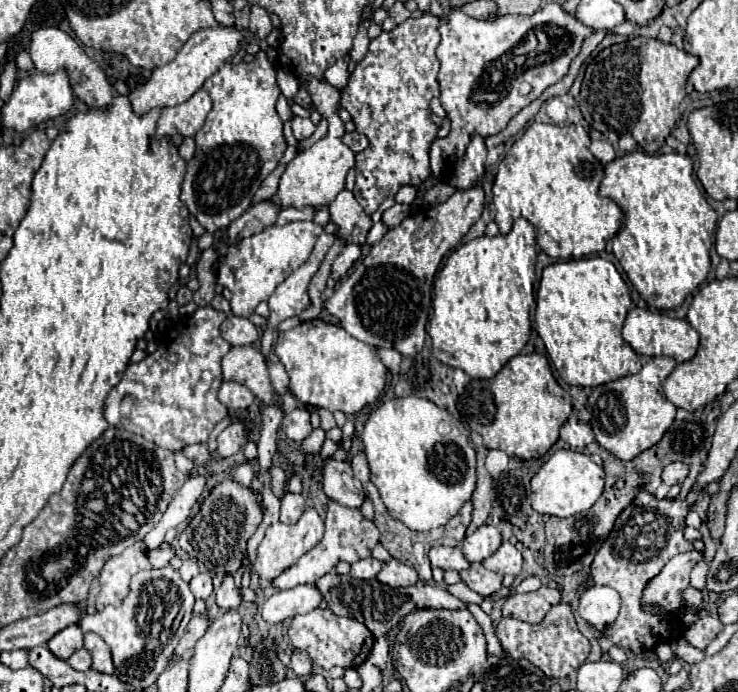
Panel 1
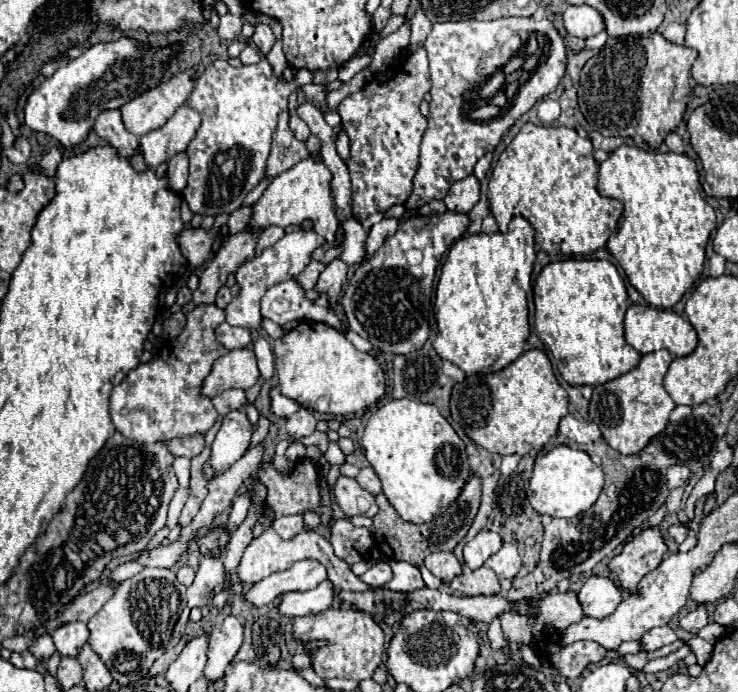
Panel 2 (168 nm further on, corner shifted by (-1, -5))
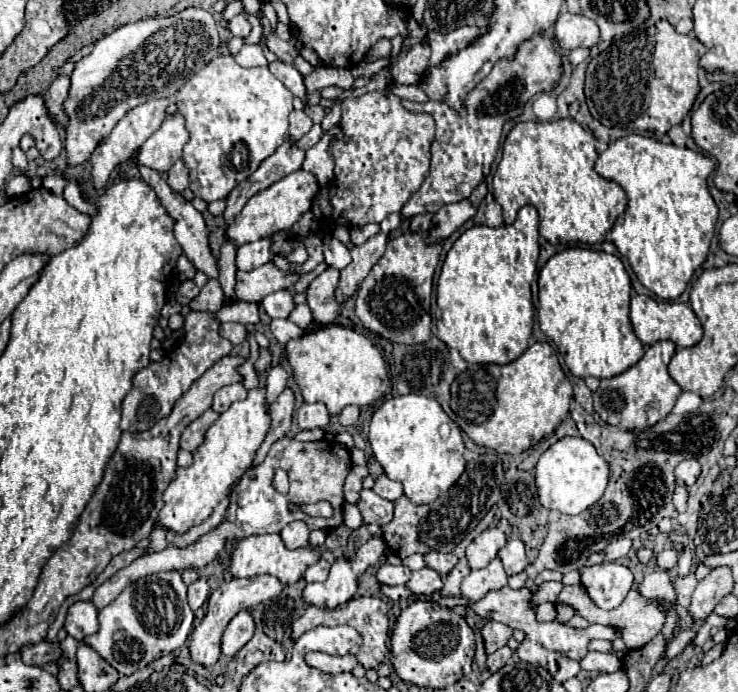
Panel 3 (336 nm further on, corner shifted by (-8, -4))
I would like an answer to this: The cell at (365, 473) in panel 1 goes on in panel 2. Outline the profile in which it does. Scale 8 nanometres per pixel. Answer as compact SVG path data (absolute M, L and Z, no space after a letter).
M373 467L361 469L359 475L357 475L357 483L359 483L363 489L367 489L369 493L373 493L373 495L381 493L381 483L379 483L379 477L377 477L377 473L373 471Z

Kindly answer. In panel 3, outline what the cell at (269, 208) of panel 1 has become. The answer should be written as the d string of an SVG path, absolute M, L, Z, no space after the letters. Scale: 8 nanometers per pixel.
M208 280L200 294L188 304L192 312L216 312L224 304L224 292L218 280Z

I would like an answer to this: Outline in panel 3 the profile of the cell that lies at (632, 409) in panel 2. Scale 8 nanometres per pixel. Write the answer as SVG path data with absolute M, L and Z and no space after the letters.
M672 340L656 342L646 348L644 356L632 368L602 380L600 388L594 392L594 410L600 414L600 418L610 426L636 432L666 418L682 392L682 388L668 374L668 362L674 352L676 344Z

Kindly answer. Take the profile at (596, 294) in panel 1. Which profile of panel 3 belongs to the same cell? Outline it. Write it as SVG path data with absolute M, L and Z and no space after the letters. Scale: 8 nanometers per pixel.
M566 248L554 254L538 272L538 324L540 330L558 346L568 370L576 378L612 378L634 366L642 354L644 344L636 338L628 312L630 312L630 276L622 260L614 254L590 248Z

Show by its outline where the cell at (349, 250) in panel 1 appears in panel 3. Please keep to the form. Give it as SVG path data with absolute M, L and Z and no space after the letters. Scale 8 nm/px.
M326 268L320 276L316 276L306 288L306 304L312 310L312 316L320 324L332 324L340 314L340 304L334 300L334 288L338 284L340 272L334 268Z

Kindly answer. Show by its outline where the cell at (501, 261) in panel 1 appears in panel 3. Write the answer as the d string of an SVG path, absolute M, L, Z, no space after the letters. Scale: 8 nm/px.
M524 206L520 212L518 212L518 218L514 220L514 224L510 226L500 226L500 228L490 228L490 226L472 226L468 228L456 242L454 246L448 250L446 254L446 260L442 264L442 270L440 270L440 276L438 276L438 284L436 284L436 304L438 308L442 310L442 316L440 320L436 322L436 336L446 342L450 348L458 350L460 356L470 362L470 364L508 364L512 360L516 360L526 348L528 348L528 338L532 334L532 324L534 324L534 304L532 304L532 294L530 294L530 284L532 280L536 278L536 260L540 254L540 234L538 231L539 216L534 206Z

